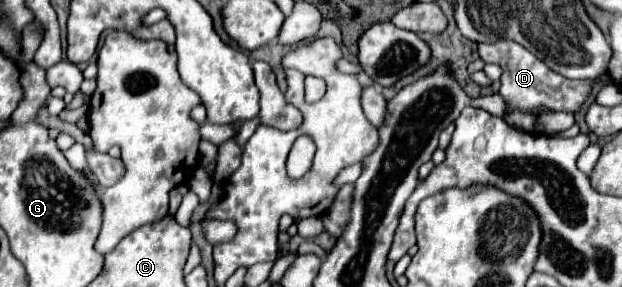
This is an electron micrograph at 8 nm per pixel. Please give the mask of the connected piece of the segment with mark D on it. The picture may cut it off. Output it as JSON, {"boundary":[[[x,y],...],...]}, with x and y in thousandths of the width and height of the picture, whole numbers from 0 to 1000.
{"boundary":[[[797,139],[791,153],[775,146],[768,153],[768,188],[778,216],[797,216],[807,230],[807,272],[804,272],[804,328],[807,341],[839,383],[839,390],[855,390],[855,376],[865,369],[878,369],[891,390],[897,383],[910,383],[910,390],[926,390],[936,355],[942,348],[955,279],[949,286],[936,286],[936,279],[913,279],[904,258],[884,244],[871,209],[865,209],[855,181],[849,181],[842,160],[823,146],[823,139]]]}

